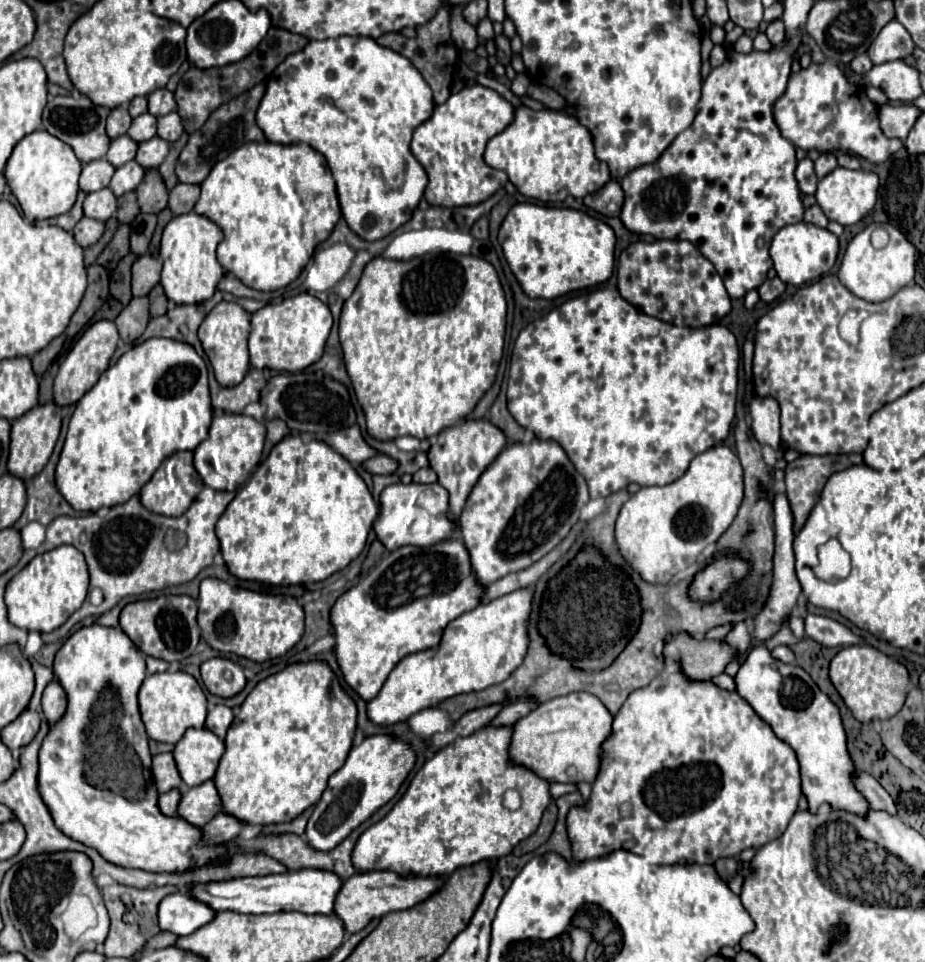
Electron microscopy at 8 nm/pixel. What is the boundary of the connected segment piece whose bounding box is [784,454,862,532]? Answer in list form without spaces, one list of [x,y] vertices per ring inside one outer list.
[[[838,454],[838,456],[800,456],[796,458],[794,462],[790,462],[786,466],[786,496],[788,496],[788,502],[790,502],[790,508],[792,508],[792,514],[794,514],[794,532],[798,532],[810,510],[814,508],[814,504],[818,502],[818,496],[826,484],[826,480],[834,474],[834,472],[840,472],[840,470],[846,470],[854,464],[860,464],[862,462],[862,454]]]

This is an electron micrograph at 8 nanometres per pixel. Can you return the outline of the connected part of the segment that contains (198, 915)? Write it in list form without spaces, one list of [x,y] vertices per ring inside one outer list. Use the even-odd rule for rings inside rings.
[[[176,892],[160,902],[158,918],[162,930],[174,932],[178,936],[190,936],[198,928],[210,924],[216,918],[216,912],[186,892]]]

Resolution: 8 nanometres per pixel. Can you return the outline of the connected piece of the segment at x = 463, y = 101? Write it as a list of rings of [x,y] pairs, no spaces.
[[[466,86],[452,94],[444,104],[434,108],[430,120],[414,130],[412,154],[428,172],[428,186],[424,198],[432,206],[470,206],[488,200],[500,190],[508,176],[502,170],[490,168],[482,154],[486,142],[502,132],[514,118],[514,106],[506,102],[498,92],[486,86]]]

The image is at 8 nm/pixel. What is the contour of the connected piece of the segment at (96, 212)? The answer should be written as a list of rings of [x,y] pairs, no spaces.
[[[110,188],[90,192],[84,200],[84,214],[106,222],[110,216],[116,214],[116,196],[114,196],[114,192]]]

